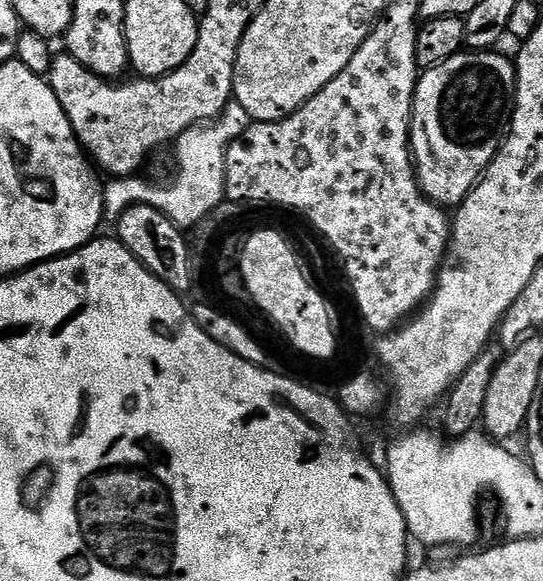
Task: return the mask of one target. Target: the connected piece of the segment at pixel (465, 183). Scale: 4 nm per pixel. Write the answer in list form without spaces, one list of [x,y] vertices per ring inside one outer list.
[[[479,50],[477,52],[463,52],[452,56],[448,60],[444,60],[444,64],[440,64],[431,70],[421,71],[418,86],[414,89],[414,112],[410,123],[410,148],[412,157],[416,163],[416,177],[418,187],[427,198],[431,198],[437,206],[443,208],[457,208],[462,205],[462,201],[474,191],[474,187],[478,185],[482,179],[486,169],[492,164],[492,160],[498,155],[498,149],[502,146],[502,139],[506,137],[510,129],[510,119],[514,116],[514,93],[518,87],[518,72],[513,61],[510,62],[504,55],[498,54],[494,50]]]

